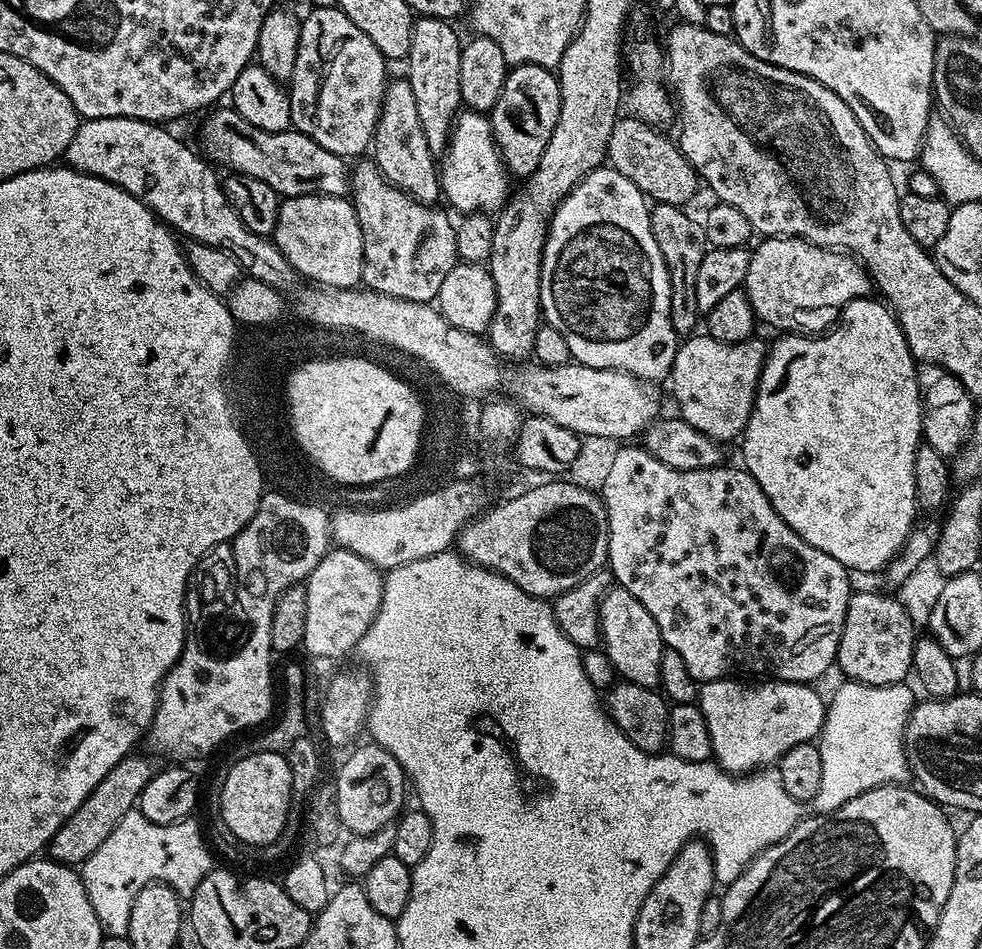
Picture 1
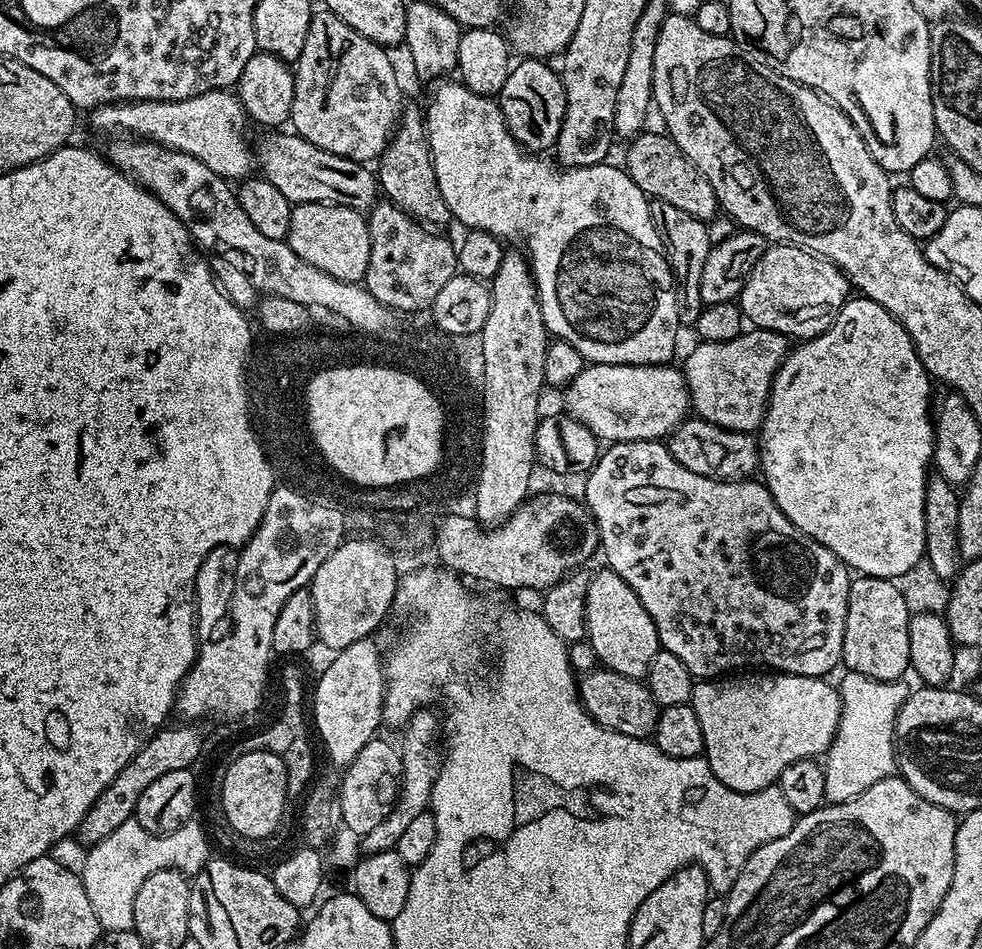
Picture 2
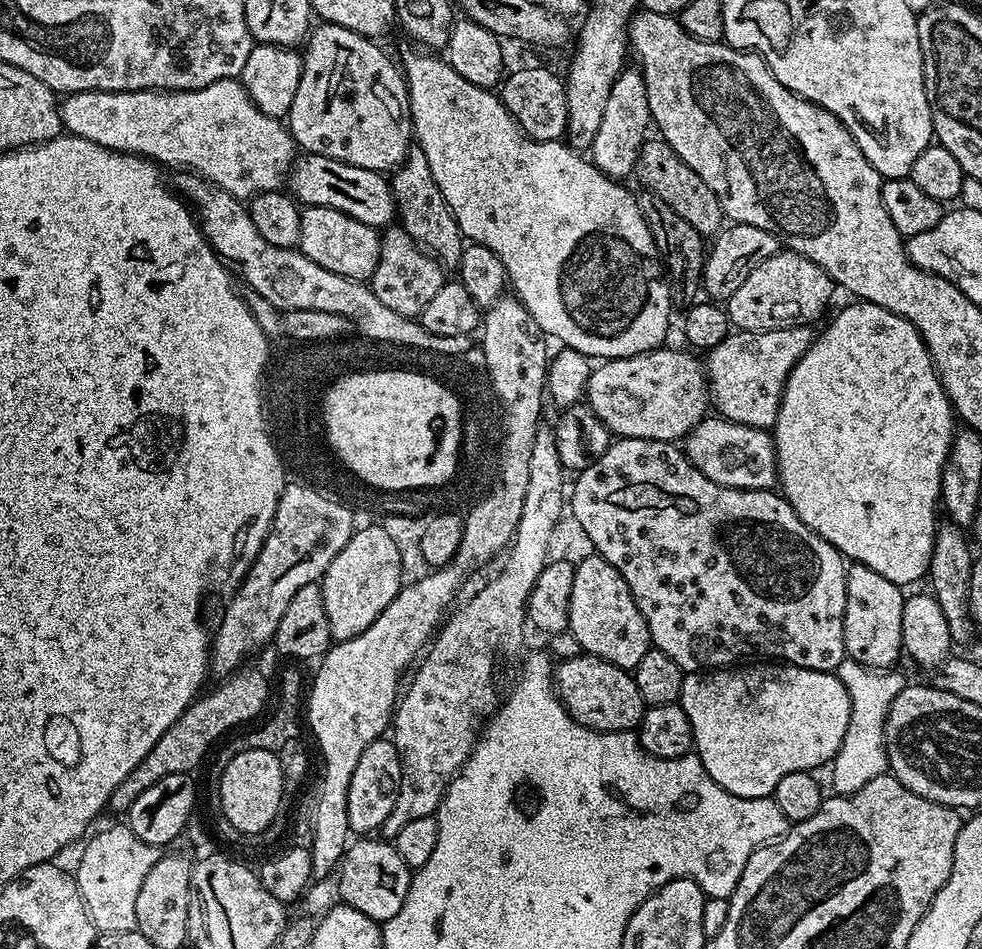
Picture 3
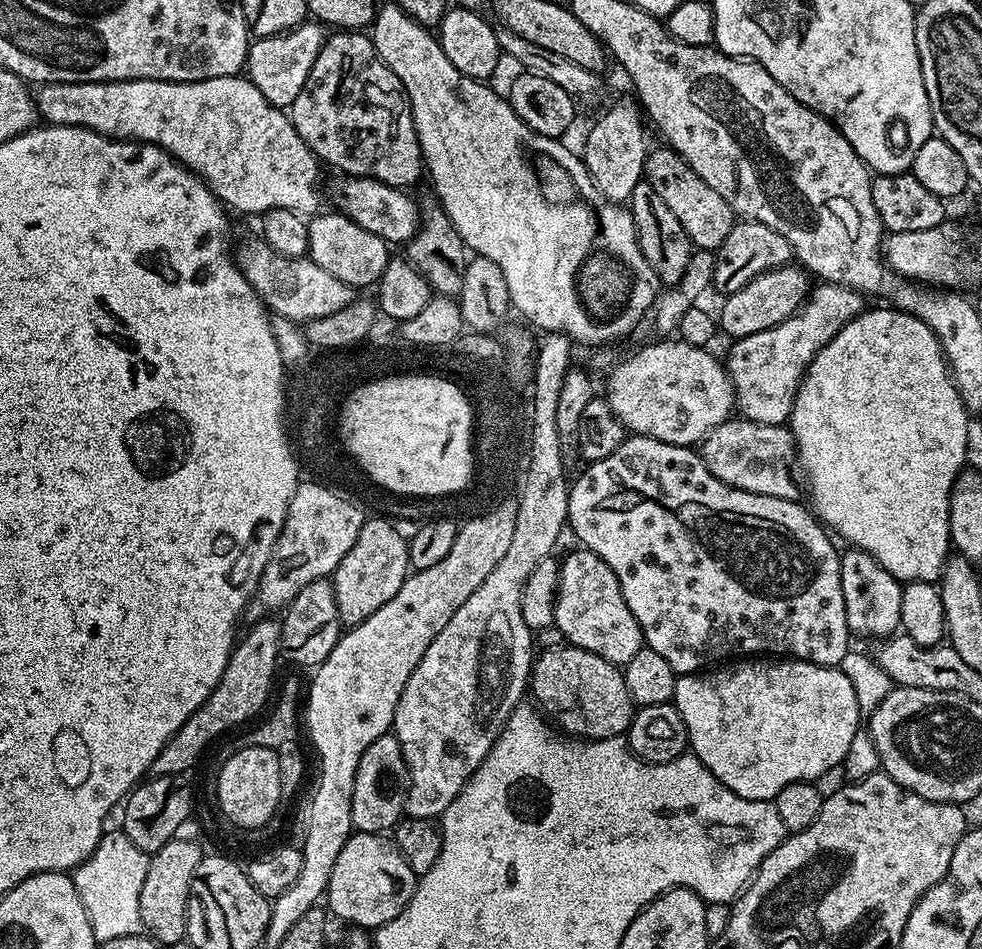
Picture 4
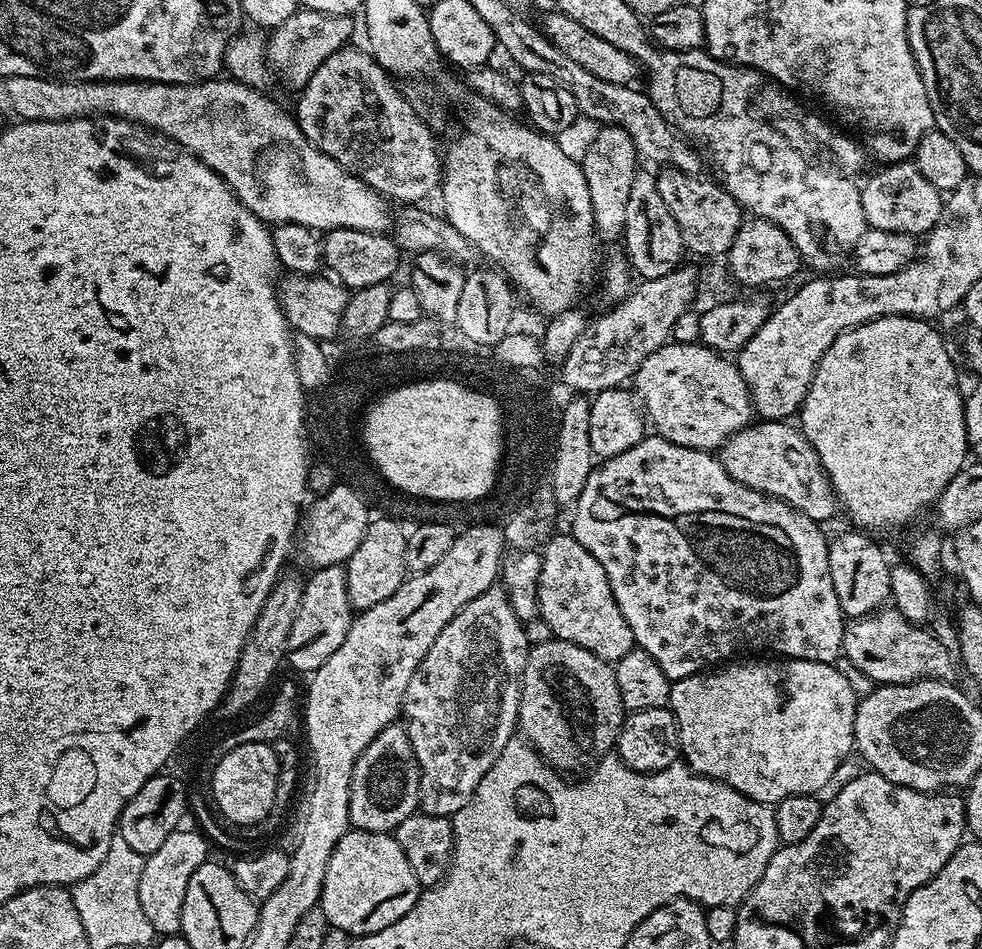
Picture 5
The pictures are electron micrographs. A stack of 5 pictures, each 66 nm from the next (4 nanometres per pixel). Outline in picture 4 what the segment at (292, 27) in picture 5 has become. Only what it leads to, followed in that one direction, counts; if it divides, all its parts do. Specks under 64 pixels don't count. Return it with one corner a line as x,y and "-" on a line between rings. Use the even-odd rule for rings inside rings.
305,22
292,28
289,32
279,32
273,36
253,39
248,46
246,75
249,80
254,82
254,86
258,86
258,90
262,90
262,98
266,98
268,104
273,104
275,108
291,109
294,98
298,98
298,94
302,94
302,86
306,86
306,78
314,66
314,58
318,58
325,39
326,28
320,22

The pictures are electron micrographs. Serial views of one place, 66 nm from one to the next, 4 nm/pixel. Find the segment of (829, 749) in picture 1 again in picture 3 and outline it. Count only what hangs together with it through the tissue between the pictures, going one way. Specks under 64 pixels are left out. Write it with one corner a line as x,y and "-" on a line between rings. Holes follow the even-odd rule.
845,658
836,668
836,677
850,694
850,726
835,759
832,761
833,791
837,795
852,795
868,781
887,773
888,751
884,744
884,723
894,698
906,686
906,679
897,670
873,670
862,666
857,660

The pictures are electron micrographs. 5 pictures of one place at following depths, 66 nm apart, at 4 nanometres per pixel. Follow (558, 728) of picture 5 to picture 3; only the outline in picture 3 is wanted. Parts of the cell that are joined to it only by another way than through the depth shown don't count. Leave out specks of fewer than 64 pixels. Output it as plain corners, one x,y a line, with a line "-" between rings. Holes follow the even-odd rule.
583,654
569,660
561,659
554,668
554,683
564,709
587,728
599,732
626,732
635,729
644,717
646,705
638,692
635,675
597,656

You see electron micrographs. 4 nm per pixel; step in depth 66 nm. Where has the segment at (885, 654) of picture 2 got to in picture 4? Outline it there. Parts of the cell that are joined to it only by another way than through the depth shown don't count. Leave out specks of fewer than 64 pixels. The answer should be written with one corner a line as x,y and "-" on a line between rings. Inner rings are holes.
849,547
840,558
842,598
846,606
848,631
856,636
887,638
900,628
902,614
902,584
870,554
860,548

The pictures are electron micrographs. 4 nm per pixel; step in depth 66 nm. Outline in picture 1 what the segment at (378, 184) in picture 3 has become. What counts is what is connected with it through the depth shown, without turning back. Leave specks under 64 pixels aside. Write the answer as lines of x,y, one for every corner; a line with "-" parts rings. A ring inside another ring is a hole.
213,107
207,113
208,121
204,124
202,152
209,161
217,165
225,164
232,168
228,170
241,176
258,178
284,198
306,194
342,197
349,195
350,168
349,165
344,165
347,164
345,157
318,146
318,142
301,132
267,132
246,122
246,118
238,115
235,108
220,107

